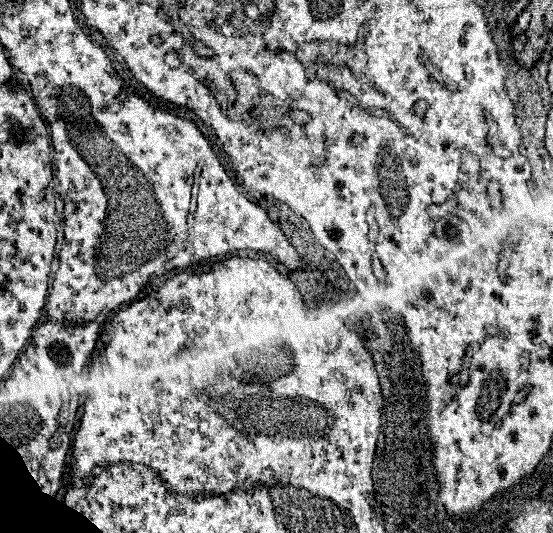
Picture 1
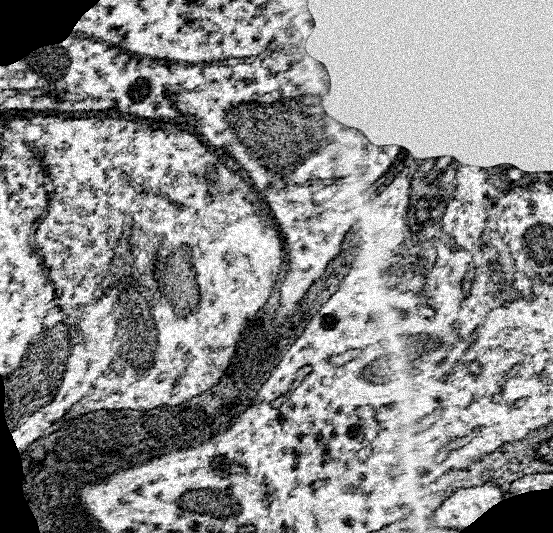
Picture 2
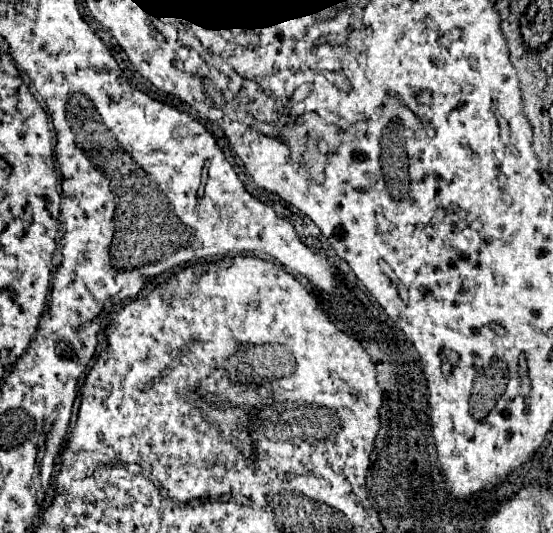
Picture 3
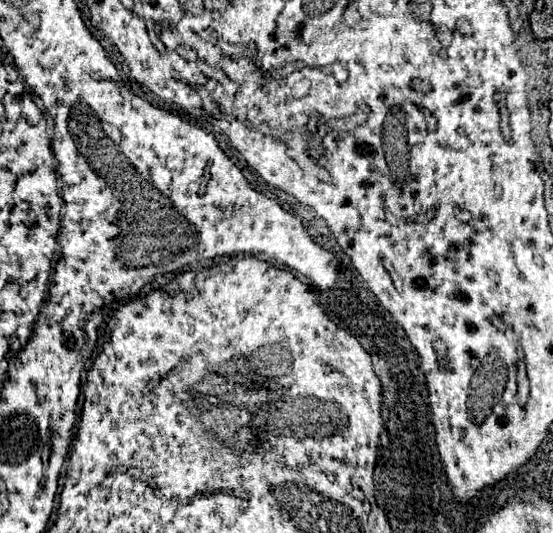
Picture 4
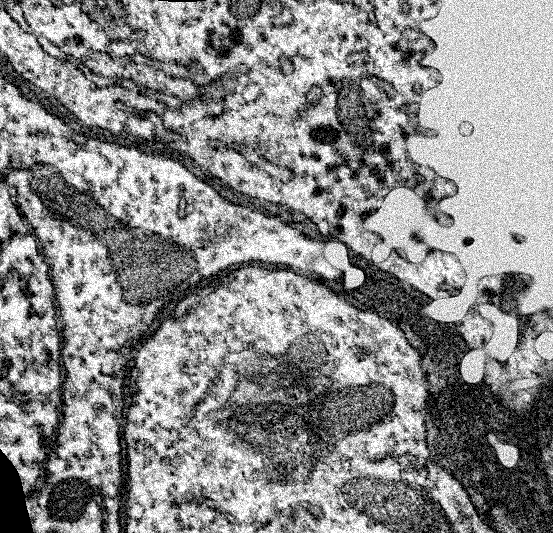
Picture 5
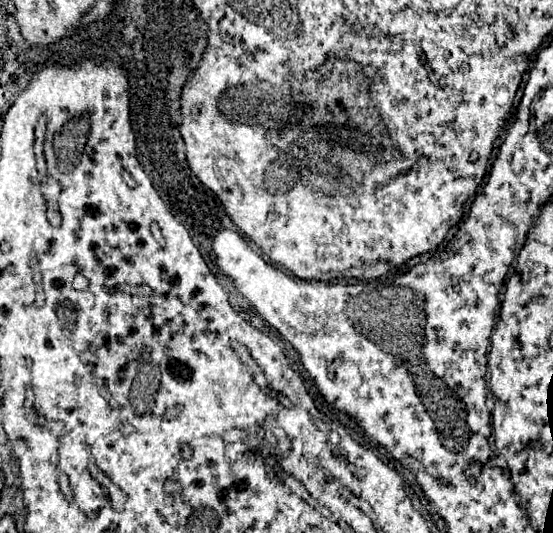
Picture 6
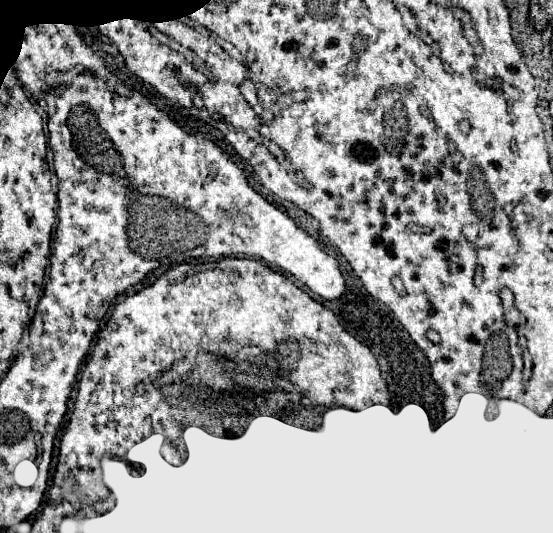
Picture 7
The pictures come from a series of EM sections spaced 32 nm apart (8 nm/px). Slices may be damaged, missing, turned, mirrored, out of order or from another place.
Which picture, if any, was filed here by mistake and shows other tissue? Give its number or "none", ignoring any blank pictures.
none

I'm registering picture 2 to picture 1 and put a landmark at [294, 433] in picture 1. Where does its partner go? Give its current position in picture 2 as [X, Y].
[122, 329]

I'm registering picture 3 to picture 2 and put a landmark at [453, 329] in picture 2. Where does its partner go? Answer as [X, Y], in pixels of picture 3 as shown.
[382, 113]

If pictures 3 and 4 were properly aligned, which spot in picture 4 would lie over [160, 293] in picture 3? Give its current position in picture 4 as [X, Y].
[162, 297]

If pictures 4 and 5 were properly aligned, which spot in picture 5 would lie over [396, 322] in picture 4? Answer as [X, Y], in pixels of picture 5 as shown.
[415, 290]

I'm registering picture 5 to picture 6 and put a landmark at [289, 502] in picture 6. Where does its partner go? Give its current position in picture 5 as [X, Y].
[172, 55]

